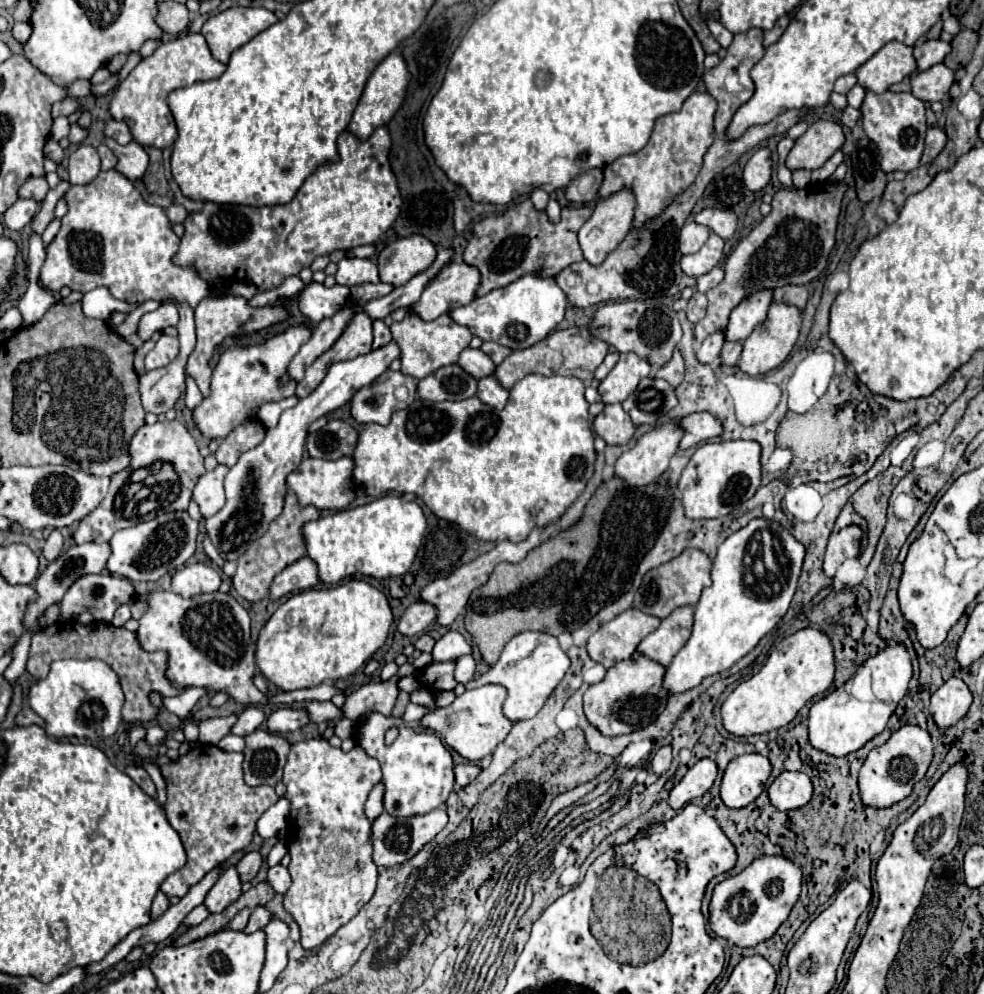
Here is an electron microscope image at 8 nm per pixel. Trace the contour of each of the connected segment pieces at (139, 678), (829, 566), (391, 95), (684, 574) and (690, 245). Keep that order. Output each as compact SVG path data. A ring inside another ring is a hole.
M62 621L62 623L48 625L42 631L34 633L26 671L30 675L34 675L36 679L44 679L44 675L48 675L50 663L56 659L100 659L100 661L108 663L112 667L112 671L116 671L116 675L120 679L120 687L124 691L122 719L126 723L146 723L156 717L158 709L148 701L150 691L158 691L162 697L172 697L172 695L180 693L164 677L166 653L144 651L136 641L136 633L126 631L122 627L112 627L108 623L80 625L76 621Z
M850 525L838 533L832 533L828 539L828 549L824 555L824 575L834 577L836 569L852 557L858 557L862 531L856 525Z
M390 53L376 69L374 73L370 75L366 87L364 87L364 93L360 97L360 103L354 111L354 117L348 125L348 131L352 135L356 135L356 139L368 139L368 135L376 129L376 127L382 127L386 125L392 115L398 111L402 99L404 99L404 93L406 93L406 87L408 87L408 81L410 81L410 73L408 73L408 67L402 59L400 53Z
M694 547L684 549L676 559L662 563L660 567L654 567L652 571L648 571L644 575L642 585L634 597L634 607L648 615L656 615L656 617L664 619L676 607L696 605L702 589L710 585L710 569L712 569L712 561L708 555L704 555L704 551L694 549Z
M686 221L684 227L682 227L682 233L680 233L680 251L682 255L688 255L688 253L696 253L708 239L712 231L704 225L698 225L694 221Z

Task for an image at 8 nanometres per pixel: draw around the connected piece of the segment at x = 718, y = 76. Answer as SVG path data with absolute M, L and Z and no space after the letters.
M748 29L746 33L734 35L734 41L728 47L728 55L714 69L704 73L704 83L706 83L708 93L718 101L718 111L714 117L716 133L724 133L736 109L754 95L754 83L750 79L750 69L762 59L762 55L764 55L762 29Z

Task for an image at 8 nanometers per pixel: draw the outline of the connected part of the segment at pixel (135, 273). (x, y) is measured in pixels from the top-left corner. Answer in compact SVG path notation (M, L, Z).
M116 169L102 171L102 173L100 173L92 183L88 183L88 185L72 185L72 187L68 189L68 193L64 195L64 199L66 199L66 203L68 203L68 213L62 217L62 227L60 227L58 235L56 235L56 237L52 239L52 243L46 247L48 255L46 255L46 261L44 261L42 269L40 269L40 285L42 285L44 289L48 289L48 291L60 291L62 287L70 287L72 291L88 293L88 291L92 291L92 289L96 289L96 287L102 285L102 287L106 287L106 289L110 291L110 295L112 295L114 299L126 301L126 303L132 305L132 307L138 307L138 305L142 305L144 301L150 301L150 299L152 299L152 301L160 301L160 303L164 303L164 301L176 301L178 305L180 305L180 303L186 303L186 305L190 305L192 309L196 309L198 303L200 303L200 299L204 299L206 295L210 295L208 283L206 283L204 279L200 279L198 273L196 273L192 267L178 267L178 265L172 263L172 255L178 251L180 239L178 239L176 233L172 231L172 225L170 225L170 221L168 221L164 209L146 203L146 201L142 199L140 191L132 185L132 181L130 181L126 175L120 175Z

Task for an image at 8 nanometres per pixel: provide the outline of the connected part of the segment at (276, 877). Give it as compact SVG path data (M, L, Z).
M276 865L276 867L268 869L268 883L272 885L274 893L284 895L284 893L288 891L290 883L292 883L292 881L290 881L290 873L288 873L288 869L282 867L282 865Z

